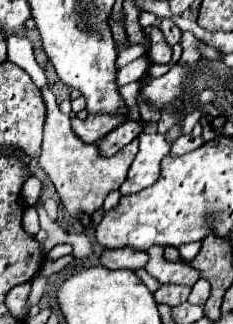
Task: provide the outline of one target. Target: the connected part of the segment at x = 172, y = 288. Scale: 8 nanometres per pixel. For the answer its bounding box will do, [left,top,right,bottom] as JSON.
[155,284,191,306]

